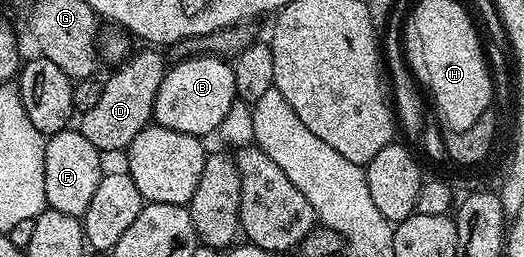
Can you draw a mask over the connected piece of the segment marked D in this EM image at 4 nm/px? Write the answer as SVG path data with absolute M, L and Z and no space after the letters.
M139 48L139 50L130 55L126 59L125 64L118 67L116 74L111 74L105 78L103 82L103 91L99 102L94 108L89 108L89 112L79 114L77 118L77 129L85 136L85 140L89 140L89 144L93 144L101 152L107 150L126 151L133 139L148 126L152 121L151 113L153 112L153 104L157 100L157 88L161 88L161 80L167 75L169 62L162 58L160 51L155 48Z

